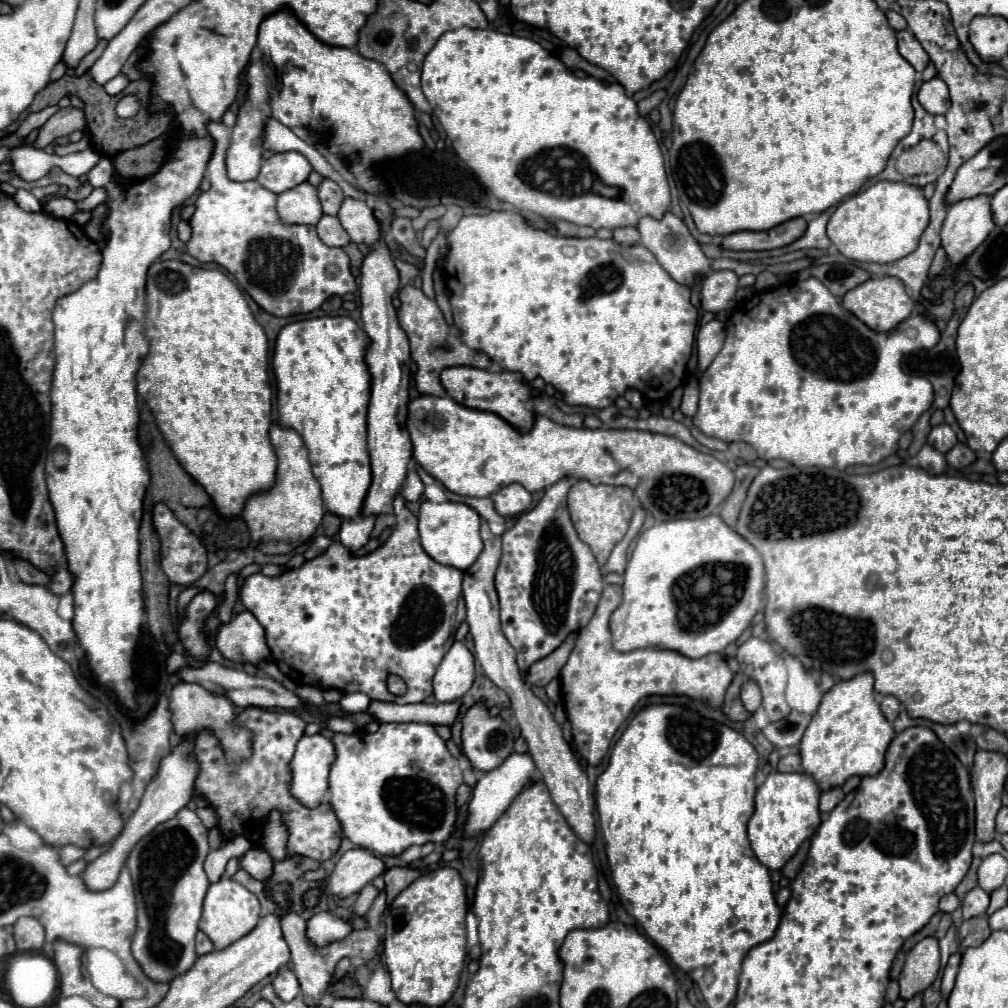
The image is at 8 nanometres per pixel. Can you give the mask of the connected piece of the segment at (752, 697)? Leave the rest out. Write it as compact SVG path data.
M747 680L743 684L743 688L741 688L741 700L743 700L743 706L749 712L755 712L761 706L761 690L757 688L757 682Z

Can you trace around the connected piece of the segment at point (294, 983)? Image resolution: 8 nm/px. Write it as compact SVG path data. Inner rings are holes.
M279 970L271 980L277 996L285 1002L293 1000L299 994L299 980L291 970Z

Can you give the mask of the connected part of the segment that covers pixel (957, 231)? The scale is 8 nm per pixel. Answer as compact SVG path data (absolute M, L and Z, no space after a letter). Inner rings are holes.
M973 196L951 204L941 228L941 244L951 266L959 266L993 228L991 196Z

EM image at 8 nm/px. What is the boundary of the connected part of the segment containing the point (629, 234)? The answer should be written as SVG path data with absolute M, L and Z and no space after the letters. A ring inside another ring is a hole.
M631 226L629 228L617 228L617 230L613 230L613 238L621 246L633 246L639 242L639 232L637 232L637 228L631 228Z

